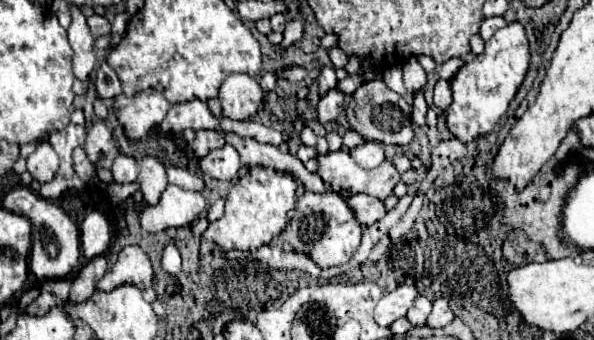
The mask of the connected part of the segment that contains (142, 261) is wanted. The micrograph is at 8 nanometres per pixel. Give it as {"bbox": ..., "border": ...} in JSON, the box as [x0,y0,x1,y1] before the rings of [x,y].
{"bbox":[96,245,154,291],"border":[[[128,245],[118,253],[116,263],[98,281],[96,289],[112,291],[118,285],[136,285],[138,289],[148,289],[154,283],[154,269],[148,255],[138,245]]]}

